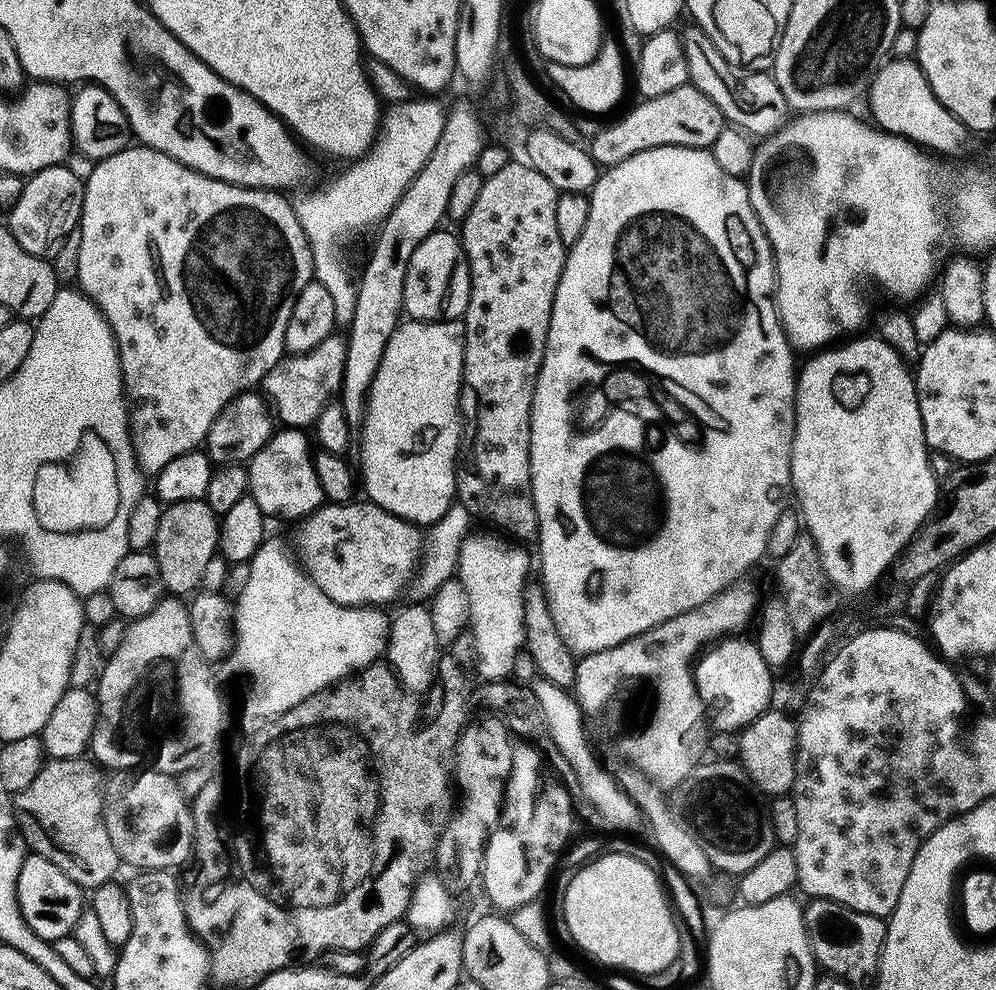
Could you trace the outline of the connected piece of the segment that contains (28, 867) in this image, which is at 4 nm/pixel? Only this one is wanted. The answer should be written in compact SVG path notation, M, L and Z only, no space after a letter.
M30 854L18 873L18 906L22 910L22 918L26 918L26 926L44 940L54 942L75 929L72 927L79 922L80 911L83 908L85 911L86 896L80 885L74 883L61 868L54 866L50 858L43 854Z

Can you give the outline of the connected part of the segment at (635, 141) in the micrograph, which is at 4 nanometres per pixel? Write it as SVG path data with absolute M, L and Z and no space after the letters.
M692 83L678 86L667 94L658 94L639 101L621 120L608 124L590 143L592 157L601 166L611 166L654 146L686 146L711 149L718 134L726 127L722 110Z

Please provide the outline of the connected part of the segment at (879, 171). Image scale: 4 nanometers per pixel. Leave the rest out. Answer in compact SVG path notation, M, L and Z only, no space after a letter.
M841 110L838 112L801 112L793 115L791 119L785 123L784 127L779 128L777 132L765 137L755 149L753 164L750 168L750 173L746 176L746 183L748 186L748 197L751 198L751 205L754 206L755 216L759 218L759 222L763 227L768 241L771 243L772 254L776 262L776 290L774 293L774 299L776 301L776 311L780 313L780 325L783 326L783 332L787 336L788 344L795 350L800 352L804 351L804 354L812 354L817 350L831 345L833 342L839 341L841 338L847 337L849 334L856 334L861 331L860 328L864 324L864 300L860 297L860 280L873 280L880 288L885 288L892 296L897 296L900 300L908 300L911 296L919 297L921 293L925 291L924 287L932 280L938 272L938 264L936 268L936 247L940 244L940 239L944 236L944 196L940 191L944 188L944 183L948 180L948 172L944 168L932 169L932 164L928 161L929 153L921 150L917 145L913 144L911 140L906 140L902 136L892 136L890 133L881 130L880 128L873 126L871 123L863 124L856 116L851 116L853 113L848 110Z

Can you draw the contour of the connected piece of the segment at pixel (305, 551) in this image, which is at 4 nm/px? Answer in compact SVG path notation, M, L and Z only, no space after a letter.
M349 502L346 504L334 504L327 503L321 505L315 511L311 513L308 517L302 519L302 521L297 525L296 532L296 544L300 547L300 552L298 551L299 557L302 559L303 567L306 572L310 575L314 583L318 585L323 592L330 597L330 599L336 601L336 603L344 606L366 606L366 607L379 607L387 606L386 604L394 601L404 590L411 585L415 574L417 573L421 558L424 554L424 549L426 546L425 537L422 538L421 527L419 525L413 524L412 521L404 520L400 516L390 514L382 507L378 507L376 504L371 502L363 502L364 504L356 504L357 502Z

